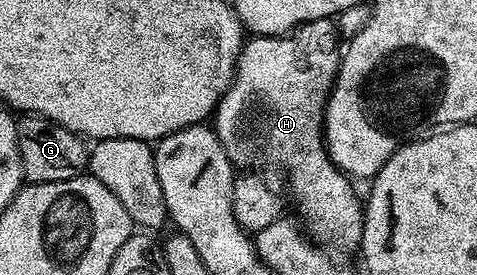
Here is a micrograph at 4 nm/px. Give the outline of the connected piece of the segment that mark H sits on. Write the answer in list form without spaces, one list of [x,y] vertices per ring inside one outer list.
[[[331,18],[310,20],[290,33],[274,38],[249,37],[241,45],[240,55],[234,63],[232,82],[224,87],[224,95],[216,103],[214,129],[233,167],[252,168],[255,162],[265,158],[268,162],[277,162],[288,169],[288,190],[300,213],[299,221],[317,243],[333,242],[344,250],[355,251],[359,247],[364,227],[362,198],[356,195],[352,187],[355,186],[353,179],[330,161],[324,145],[324,108],[342,57],[342,42],[339,40],[337,23]]]

